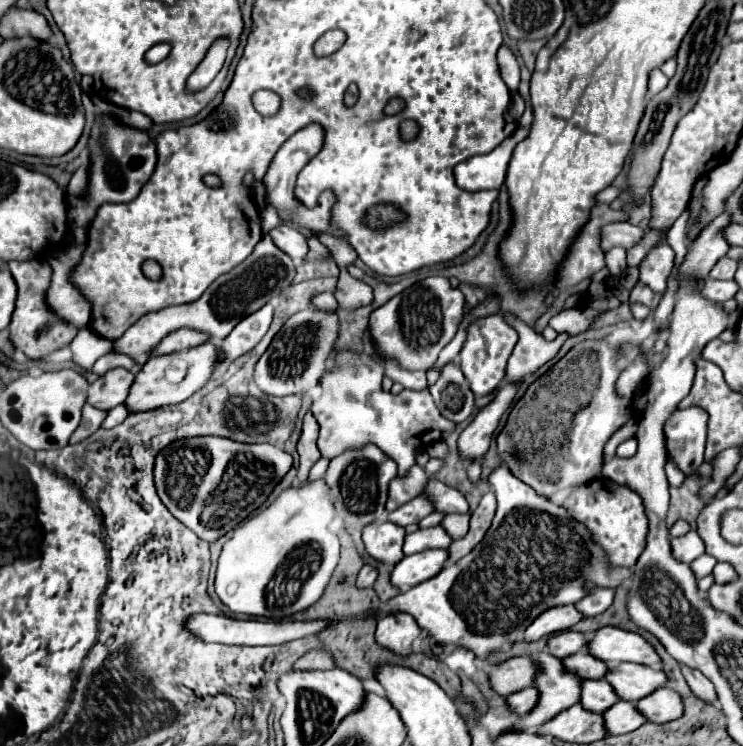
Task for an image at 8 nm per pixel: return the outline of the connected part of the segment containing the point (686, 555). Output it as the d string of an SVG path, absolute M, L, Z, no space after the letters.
M690 530L688 534L684 534L680 538L672 538L672 554L680 562L690 564L692 560L696 560L698 556L704 554L704 542L696 530Z

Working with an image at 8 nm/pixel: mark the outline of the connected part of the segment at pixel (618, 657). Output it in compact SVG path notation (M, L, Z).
M614 626L600 628L592 636L588 650L592 656L598 656L600 660L606 660L608 664L636 662L636 664L646 664L652 668L662 668L662 660L648 640L644 640L636 632L628 632Z

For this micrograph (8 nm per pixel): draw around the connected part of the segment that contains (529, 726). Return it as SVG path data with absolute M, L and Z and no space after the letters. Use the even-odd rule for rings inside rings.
M538 652L534 658L538 658L538 664L542 666L542 672L536 680L540 700L526 718L520 718L520 722L514 724L514 730L534 730L562 710L580 702L584 680L578 678L578 674L566 670L560 658L552 658L546 652Z

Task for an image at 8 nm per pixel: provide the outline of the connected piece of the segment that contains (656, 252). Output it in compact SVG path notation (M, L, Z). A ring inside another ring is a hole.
M668 244L652 248L640 262L640 282L650 286L654 292L666 290L666 278L674 266L674 250Z

